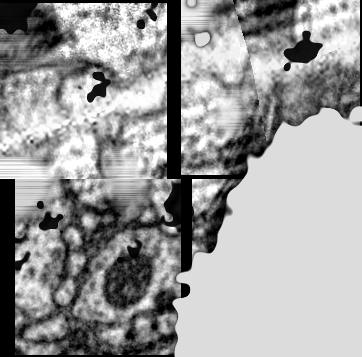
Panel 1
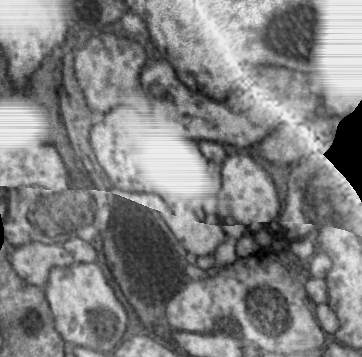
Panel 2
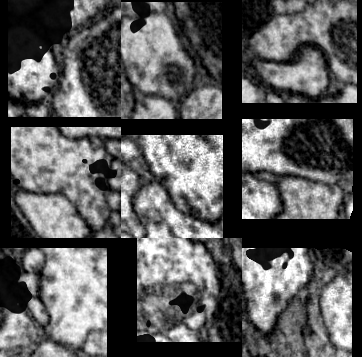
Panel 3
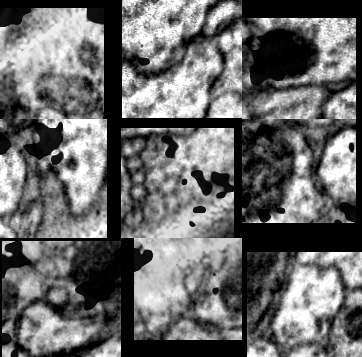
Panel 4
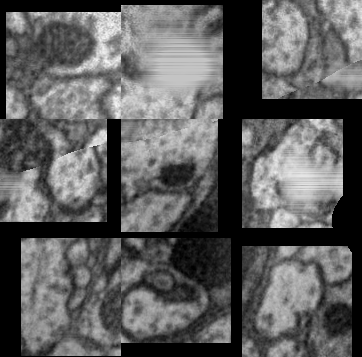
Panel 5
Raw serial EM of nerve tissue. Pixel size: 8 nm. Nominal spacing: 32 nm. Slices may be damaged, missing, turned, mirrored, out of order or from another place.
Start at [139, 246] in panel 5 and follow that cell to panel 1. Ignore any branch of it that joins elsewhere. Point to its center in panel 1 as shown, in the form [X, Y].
[203, 122]

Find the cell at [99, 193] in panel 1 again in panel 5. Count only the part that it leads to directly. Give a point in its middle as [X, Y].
[72, 176]

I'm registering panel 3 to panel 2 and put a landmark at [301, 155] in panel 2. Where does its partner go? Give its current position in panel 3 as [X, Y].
[78, 27]

